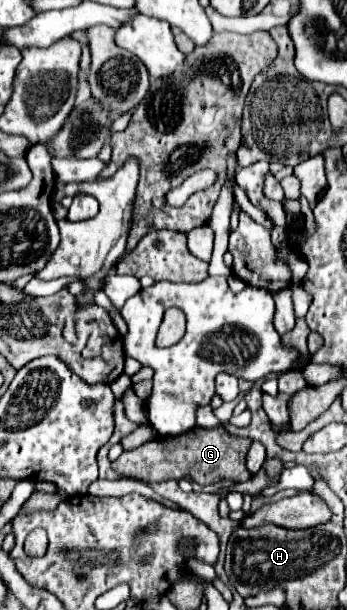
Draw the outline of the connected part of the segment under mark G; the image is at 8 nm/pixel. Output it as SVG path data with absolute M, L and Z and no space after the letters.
M222 426L192 428L178 436L158 436L138 446L136 450L122 452L122 456L112 462L112 468L130 478L142 478L146 482L164 482L180 478L192 478L200 486L216 484L222 480L246 482L250 480L250 472L246 470L246 452L250 444L250 438L232 436Z

